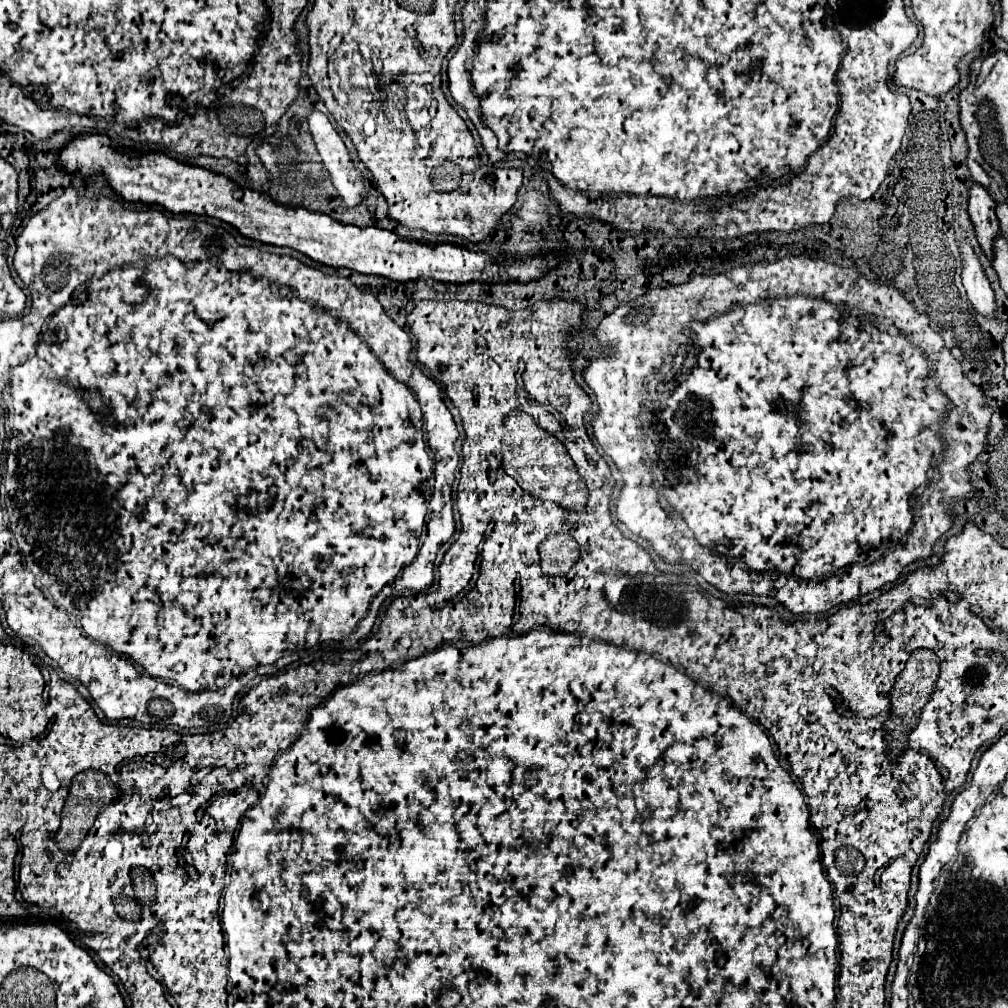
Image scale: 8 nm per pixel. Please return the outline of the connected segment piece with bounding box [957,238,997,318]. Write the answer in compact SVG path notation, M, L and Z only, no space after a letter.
M957 238L963 250L963 286L967 288L967 298L973 304L973 310L985 318L997 318L997 304L993 296L993 288L981 268L979 258L975 256L971 244L965 238Z

